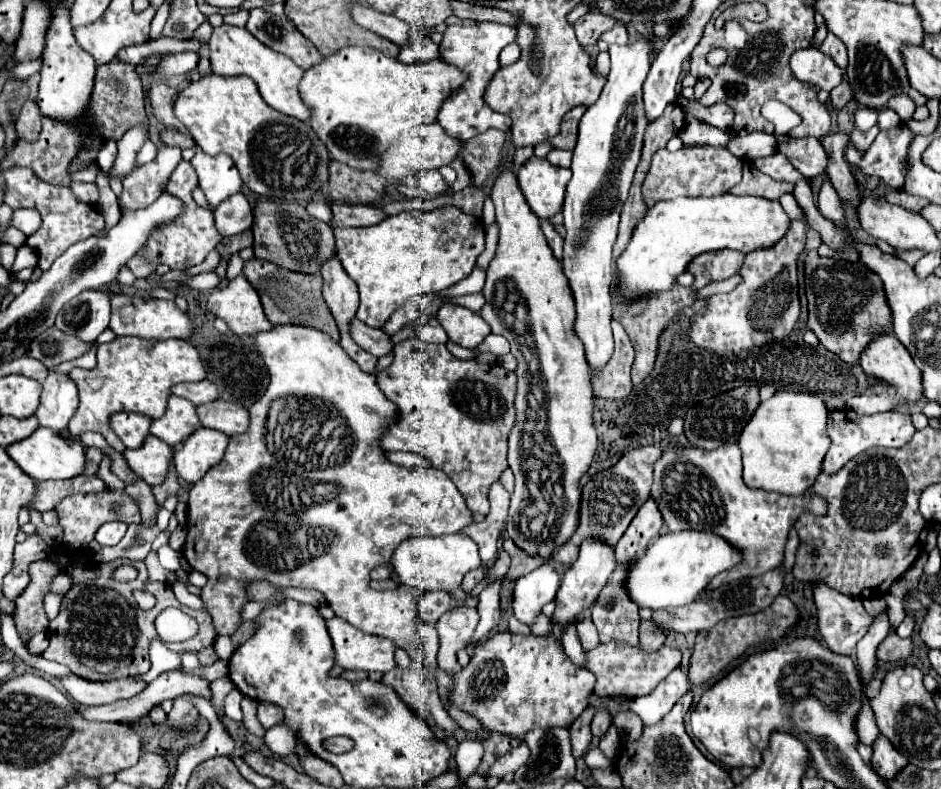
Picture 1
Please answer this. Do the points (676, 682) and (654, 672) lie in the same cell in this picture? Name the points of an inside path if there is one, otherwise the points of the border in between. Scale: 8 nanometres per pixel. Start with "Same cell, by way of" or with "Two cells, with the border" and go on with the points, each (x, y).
Two cells, with the border (631, 700), (649, 695), (651, 691), (654, 691), (659, 686), (663, 679), (666, 679), (675, 669), (681, 667)

